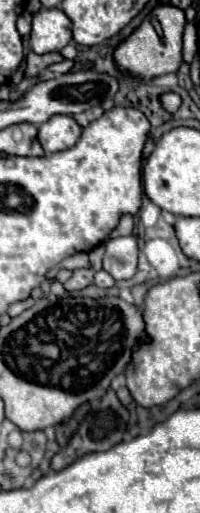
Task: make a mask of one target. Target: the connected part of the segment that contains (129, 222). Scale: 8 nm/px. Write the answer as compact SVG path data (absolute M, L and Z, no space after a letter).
M124 214L122 218L120 218L120 224L116 226L116 230L108 236L108 238L118 238L118 236L130 236L132 234L132 230L134 230L134 218L132 216L128 216L128 214Z

